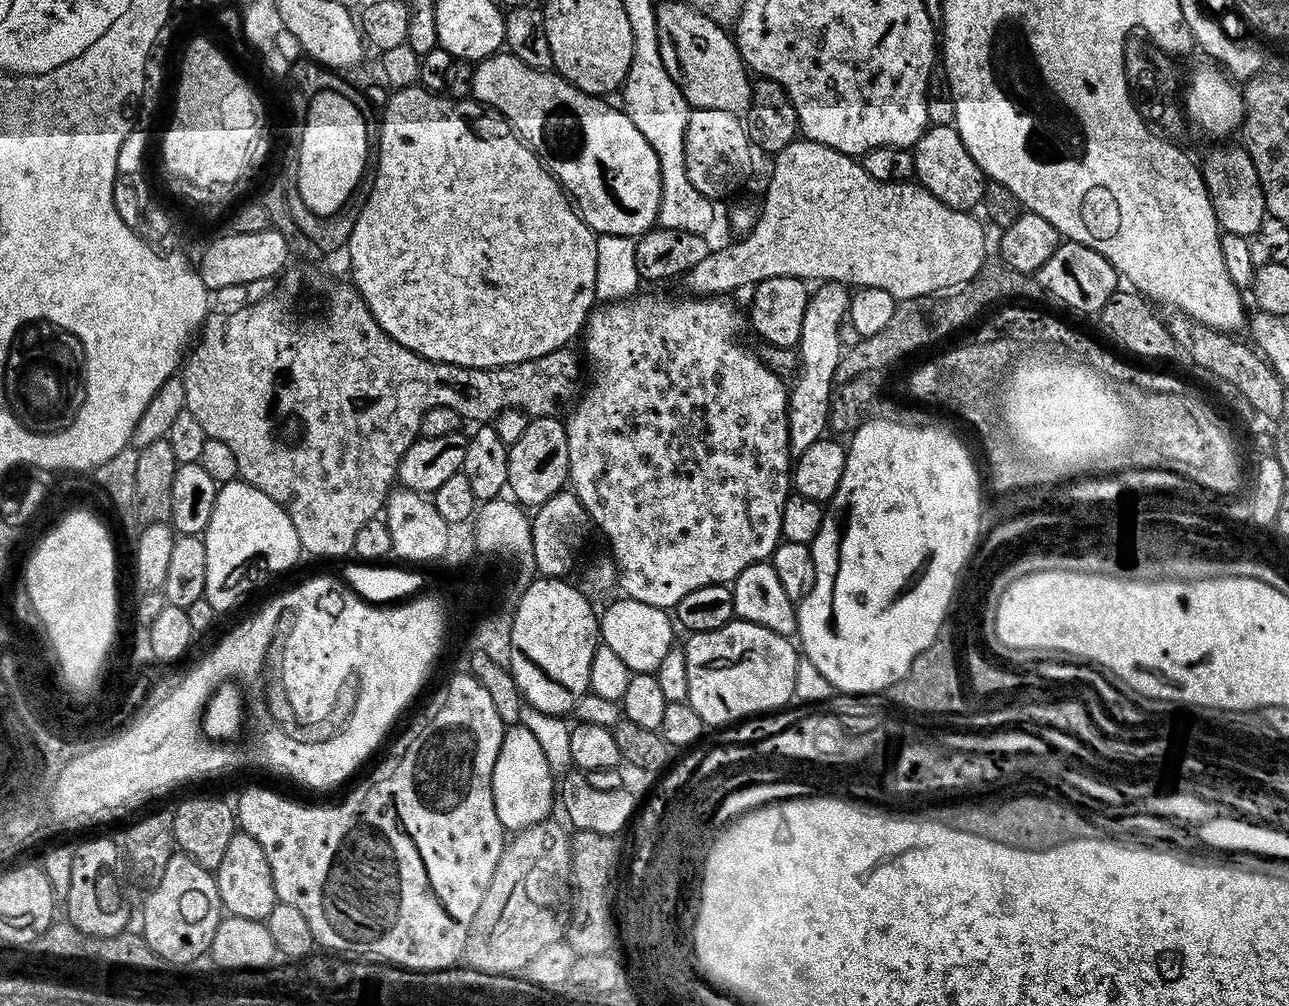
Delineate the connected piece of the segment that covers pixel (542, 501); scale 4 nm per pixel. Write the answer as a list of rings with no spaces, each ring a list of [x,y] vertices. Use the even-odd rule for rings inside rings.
[[[545,414],[528,423],[526,434],[509,449],[510,474],[508,487],[511,497],[528,510],[541,508],[569,483],[569,438],[567,425]]]

